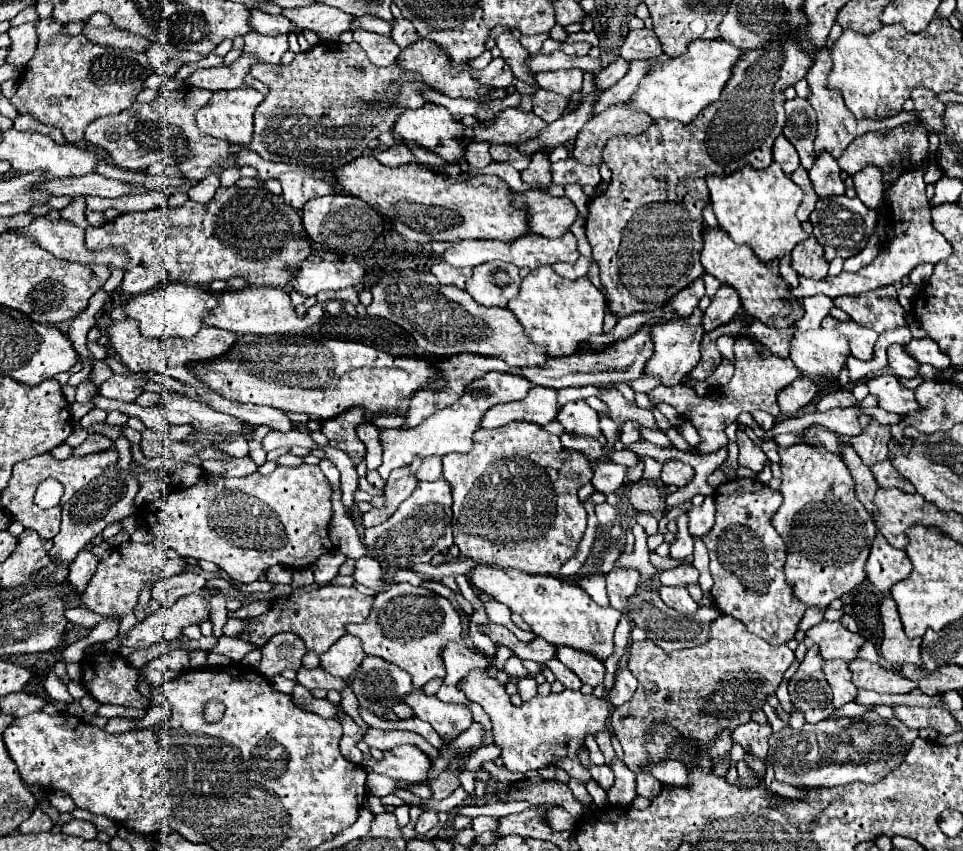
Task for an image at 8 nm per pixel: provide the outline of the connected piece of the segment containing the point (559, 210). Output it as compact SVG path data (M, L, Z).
M539 188L517 194L517 204L525 204L529 208L529 226L535 234L545 238L557 238L565 234L577 220L577 208L567 196L555 198Z

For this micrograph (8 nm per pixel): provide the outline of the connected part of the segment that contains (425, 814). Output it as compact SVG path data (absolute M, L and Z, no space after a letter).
M435 808L423 810L421 816L419 816L419 822L417 822L417 826L415 826L415 832L417 832L417 834L427 834L433 826L437 826L437 824L439 824L439 816L437 816L437 814L439 814L439 812L437 812Z

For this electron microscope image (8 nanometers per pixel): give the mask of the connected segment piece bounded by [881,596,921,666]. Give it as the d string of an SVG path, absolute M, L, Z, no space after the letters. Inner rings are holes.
M887 596L881 604L881 620L883 620L883 642L881 642L883 658L891 664L911 662L915 666L921 666L921 658L919 658L921 638L913 638L913 640L907 638L897 614L897 604L891 596Z

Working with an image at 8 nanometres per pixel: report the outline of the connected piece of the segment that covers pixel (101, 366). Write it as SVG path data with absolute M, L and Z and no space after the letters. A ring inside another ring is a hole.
M93 360L93 370L89 374L89 382L95 386L101 386L105 380L109 380L111 374L113 374L111 368L103 360Z

